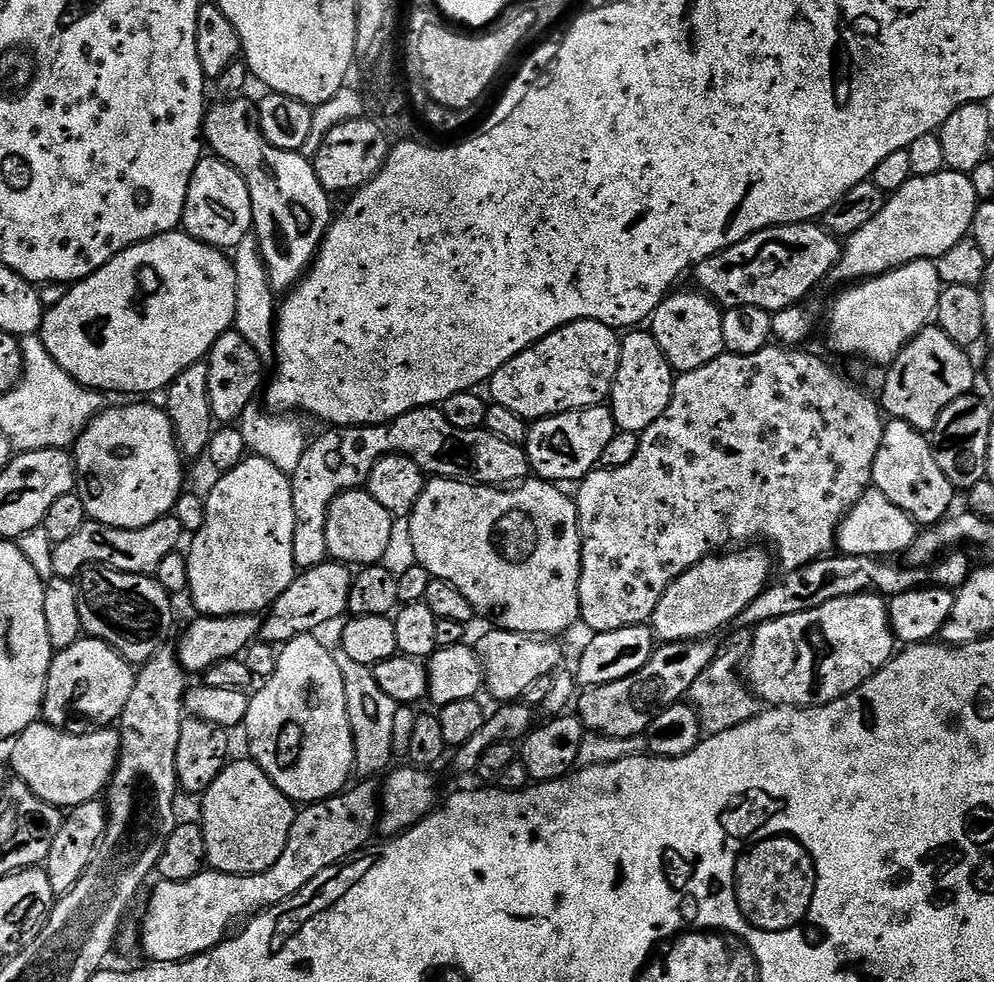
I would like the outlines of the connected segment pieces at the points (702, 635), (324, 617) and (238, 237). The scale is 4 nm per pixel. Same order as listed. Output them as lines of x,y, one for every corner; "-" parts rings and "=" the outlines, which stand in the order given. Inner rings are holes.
744,546
708,556
683,572
666,594
662,594
652,615
650,627
657,641
678,644
683,640
712,638
731,620
739,621
746,606
750,606
750,602
754,602
754,598
768,587
772,564
774,568
773,557
763,547
=
325,562
303,569
267,609
260,625
259,639
266,644
283,646
299,636
319,633
323,624
334,623
340,615
348,612
353,575
349,565
339,562
=
211,154
200,159
186,190
183,231
212,248
234,250
238,242
242,242
242,238
253,231
253,218
250,190
242,174
238,174
238,170
234,170
234,166
230,166
225,160
219,160

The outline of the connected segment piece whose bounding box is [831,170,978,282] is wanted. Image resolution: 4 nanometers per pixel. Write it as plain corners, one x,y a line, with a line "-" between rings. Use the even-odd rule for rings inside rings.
945,170
929,176
913,176
898,191
891,193
885,199
882,211
868,223
862,226
853,236
847,237
840,253
840,261
832,269
831,279
848,280
844,282
859,282
894,271
895,268
906,266
915,260
930,260
935,262
946,250
958,246
972,230
974,214
978,197
976,197
976,184
971,175
963,172

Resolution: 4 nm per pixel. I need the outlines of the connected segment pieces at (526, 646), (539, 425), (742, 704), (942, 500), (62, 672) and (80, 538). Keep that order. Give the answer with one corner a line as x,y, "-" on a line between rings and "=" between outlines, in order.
499,626
493,629
493,632
486,633
480,641
475,641
474,647
484,675
484,688
496,702
519,701
526,690
530,690
530,685
538,682
538,678
552,676
561,667
560,659
564,652
556,645
555,639
507,632
=
608,406
582,408
579,412
563,412
537,420
528,430
528,467
541,480
579,482
599,465
602,450
606,450
610,438
614,438
617,431
611,407
=
732,640
728,649
721,651
714,662
702,674
698,674
698,682
689,690
687,699
700,719
700,727
707,735
722,734
722,730
730,730
747,720
753,720
762,711
762,704
754,695
751,687
736,671
741,671
746,660
746,644
740,640
=
889,419
885,423
882,446
878,446
878,458
874,458
872,484
920,526
940,523
953,511
952,499
958,496
934,460
931,439
901,420
=
91,638
78,639
74,642
74,646
61,648
53,655
46,682
43,719
49,724
64,726
71,716
85,716
86,719
93,720
93,725
111,725
119,721
126,702
130,702
130,690
134,690
136,673
137,669
122,659
106,642
=
175,514
163,516
150,522
150,526
134,530
111,528
96,520
89,520
82,526
82,530
78,530
78,534
74,534
74,538
66,538
66,542
55,545
54,577
76,578
89,566
103,566
139,576
154,574
158,566
162,566
166,554
181,547
180,536
184,535
184,527

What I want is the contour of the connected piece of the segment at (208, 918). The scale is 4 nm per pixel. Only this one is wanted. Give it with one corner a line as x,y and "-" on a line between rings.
368,778
361,781
361,784
353,783
328,800
303,805
292,823
286,850
282,850
282,858
278,858
278,862
265,872
255,872
253,876
231,876
225,872
205,870
182,882
160,880
148,900
144,921
138,924
138,948
141,953
144,951
144,956
148,959
145,961
152,964
181,964
183,960
190,960
201,952
209,952
217,944
224,943
229,935
228,927
235,920
243,921
274,907
275,904
289,900
294,894
298,894
298,890
302,890
302,886
306,886
318,874
322,874
322,870
357,855
367,845
364,843
371,838
372,831
377,831
380,818
377,785
375,788
372,785
373,781

